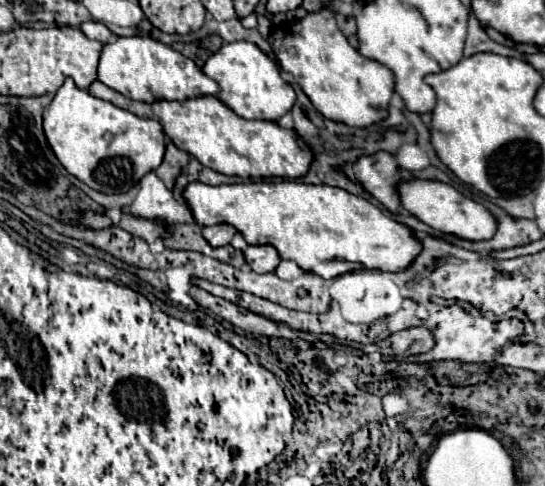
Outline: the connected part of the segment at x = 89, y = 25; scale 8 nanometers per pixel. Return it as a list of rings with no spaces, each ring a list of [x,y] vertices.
[[[83,22],[81,26],[81,32],[87,36],[87,38],[93,38],[93,40],[99,40],[99,42],[109,42],[111,38],[113,38],[113,34],[107,30],[107,26],[105,24],[101,24],[101,22]]]

